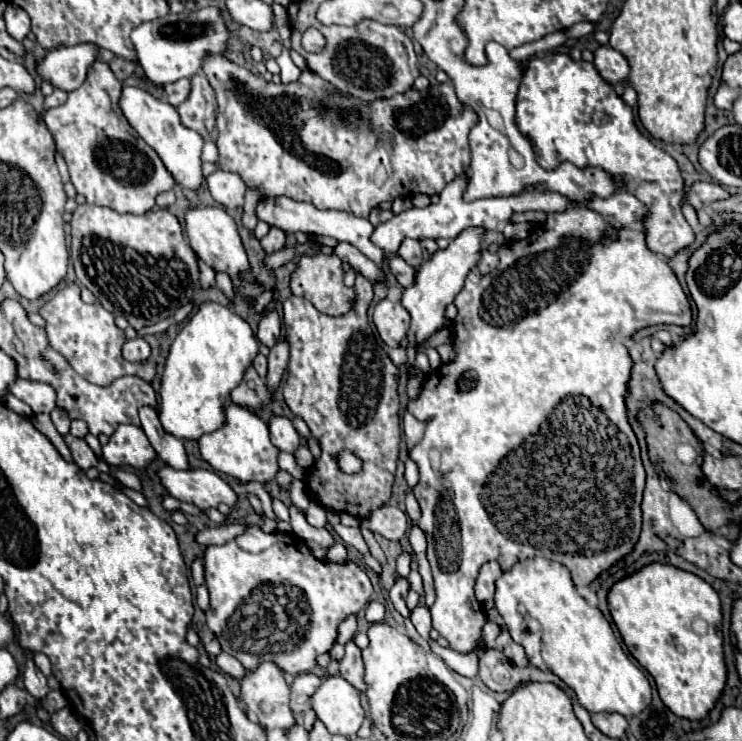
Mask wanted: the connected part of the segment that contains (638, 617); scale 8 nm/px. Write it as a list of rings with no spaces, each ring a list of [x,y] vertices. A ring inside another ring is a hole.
[[[648,563],[610,587],[608,609],[632,657],[654,677],[662,703],[678,717],[686,719],[706,717],[726,683],[726,665],[724,665],[722,633],[720,633],[722,611],[718,593],[712,589],[712,585],[700,579],[698,575],[678,569],[670,563]],[[698,617],[708,623],[708,631],[704,635],[696,635],[692,631],[692,621]]]

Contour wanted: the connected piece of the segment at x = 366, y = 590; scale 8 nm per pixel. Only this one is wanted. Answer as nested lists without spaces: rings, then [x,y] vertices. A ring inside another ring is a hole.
[[[244,533],[224,545],[208,545],[204,551],[204,577],[210,591],[206,623],[218,637],[222,651],[234,655],[246,671],[256,669],[260,661],[274,661],[292,675],[308,673],[316,667],[316,657],[328,653],[336,643],[338,625],[362,611],[374,591],[366,571],[352,559],[346,559],[346,563],[322,563],[306,545],[300,551],[286,533]]]

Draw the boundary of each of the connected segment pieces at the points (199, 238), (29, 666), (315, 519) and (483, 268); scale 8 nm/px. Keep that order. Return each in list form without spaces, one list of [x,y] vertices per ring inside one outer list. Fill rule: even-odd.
[[[206,207],[206,209],[186,209],[184,213],[184,229],[186,229],[186,237],[188,237],[188,243],[190,247],[214,269],[214,271],[226,271],[234,285],[238,283],[236,281],[236,275],[242,273],[242,271],[248,271],[248,259],[246,259],[246,253],[244,253],[244,247],[242,247],[242,241],[240,241],[240,235],[238,235],[238,229],[236,229],[236,223],[234,219],[226,213],[224,207]]]
[[[32,659],[26,661],[26,669],[24,669],[22,679],[24,679],[24,687],[26,687],[26,691],[28,691],[32,697],[36,697],[36,699],[44,699],[44,697],[48,695],[50,687],[48,687],[48,683],[46,683],[46,677],[36,669],[36,665],[32,663]]]
[[[310,503],[310,507],[306,509],[306,519],[312,527],[324,527],[326,525],[326,509],[322,509],[318,503]]]
[[[484,251],[484,253],[482,253],[482,259],[480,259],[480,263],[478,263],[478,271],[480,271],[482,275],[486,275],[486,273],[494,271],[496,267],[498,267],[498,255],[492,253],[492,251]]]

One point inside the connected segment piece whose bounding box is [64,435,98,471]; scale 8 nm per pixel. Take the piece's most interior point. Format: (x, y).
(84, 457)

